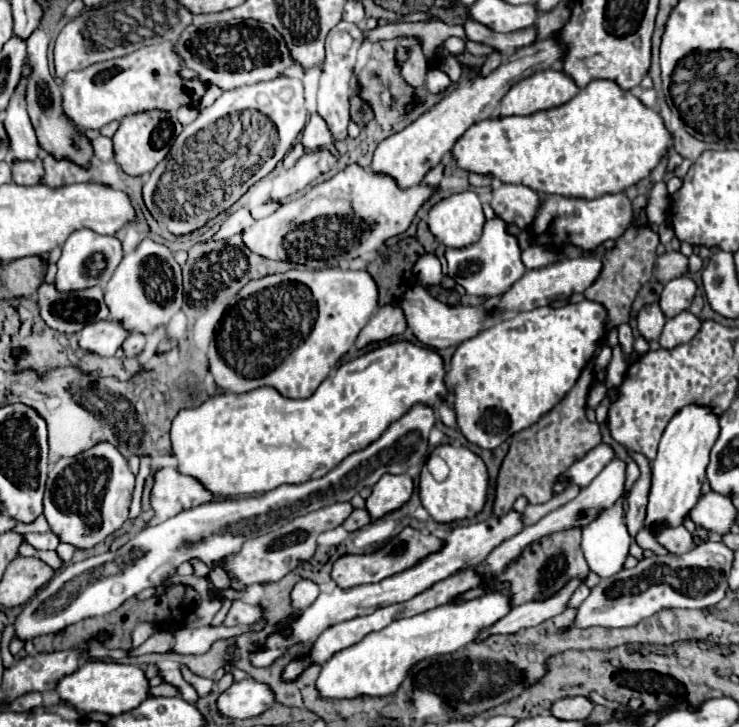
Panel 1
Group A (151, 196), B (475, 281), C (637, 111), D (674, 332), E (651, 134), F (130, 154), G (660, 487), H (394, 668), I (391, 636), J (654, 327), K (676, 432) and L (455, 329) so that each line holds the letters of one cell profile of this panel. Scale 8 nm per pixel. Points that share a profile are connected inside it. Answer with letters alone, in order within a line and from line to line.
A
B
C E
D
F
G K
H I
J
L

